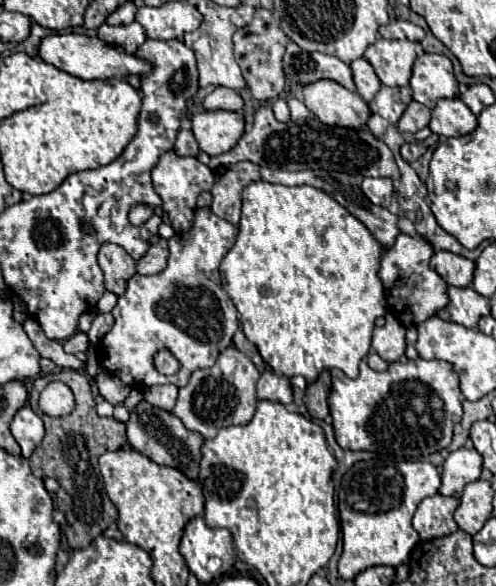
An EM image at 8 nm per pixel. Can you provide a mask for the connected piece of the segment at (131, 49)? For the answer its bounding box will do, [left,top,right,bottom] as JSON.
[98,22,146,54]

